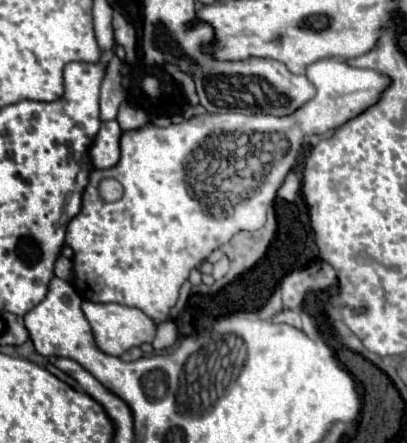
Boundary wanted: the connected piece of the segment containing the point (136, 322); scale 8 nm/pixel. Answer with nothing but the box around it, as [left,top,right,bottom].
[81,301,157,355]

